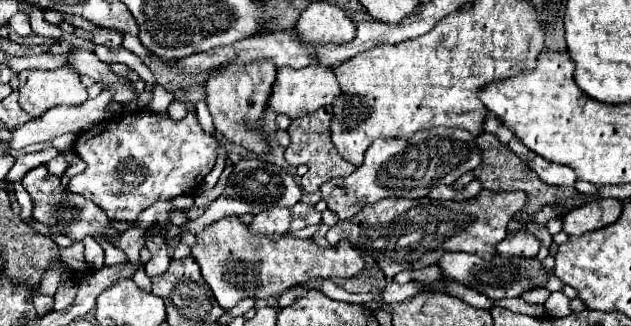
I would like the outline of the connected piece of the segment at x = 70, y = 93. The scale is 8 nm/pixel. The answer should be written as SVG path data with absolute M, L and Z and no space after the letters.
M71 67L55 71L21 71L21 107L33 117L43 115L57 105L81 105L87 101L87 89Z

